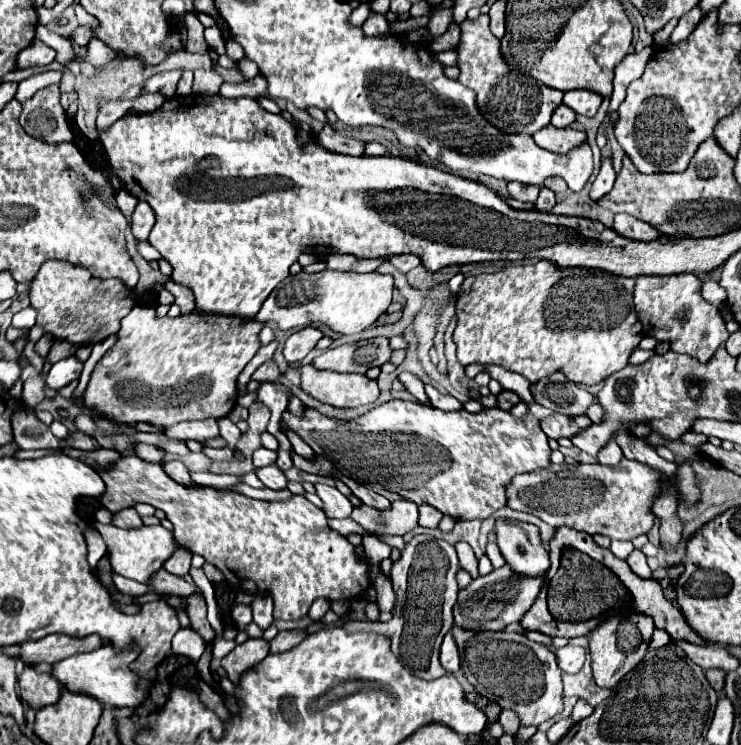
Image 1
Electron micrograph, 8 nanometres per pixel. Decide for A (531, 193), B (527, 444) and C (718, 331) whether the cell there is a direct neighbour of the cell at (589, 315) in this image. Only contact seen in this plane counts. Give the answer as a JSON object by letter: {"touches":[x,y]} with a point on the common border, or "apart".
{"A":"apart","B":"apart","C":{"touches":[636,314]}}

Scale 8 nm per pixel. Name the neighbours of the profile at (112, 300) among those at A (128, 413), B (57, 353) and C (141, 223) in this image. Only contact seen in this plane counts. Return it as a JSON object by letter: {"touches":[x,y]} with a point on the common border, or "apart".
{"A":{"touches":[122,319]},"B":{"touches":[67,341]},"C":"apart"}

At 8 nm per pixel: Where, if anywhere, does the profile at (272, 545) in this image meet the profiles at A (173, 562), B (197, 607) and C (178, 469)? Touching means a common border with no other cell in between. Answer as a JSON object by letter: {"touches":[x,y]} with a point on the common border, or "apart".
{"A":{"touches":[186,549]},"B":"apart","C":{"touches":[174,479]}}

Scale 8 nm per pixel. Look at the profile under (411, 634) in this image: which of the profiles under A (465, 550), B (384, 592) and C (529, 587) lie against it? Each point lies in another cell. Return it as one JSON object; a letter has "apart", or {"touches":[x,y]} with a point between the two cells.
{"A":{"touches":[457,557]},"B":{"touches":[393,594]},"C":{"touches":[452,608]}}

